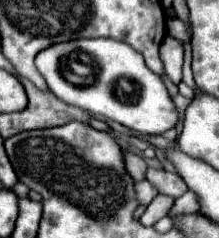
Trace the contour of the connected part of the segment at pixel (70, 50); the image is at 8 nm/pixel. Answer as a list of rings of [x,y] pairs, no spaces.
[[[96,37],[56,43],[36,55],[36,67],[60,101],[96,117],[122,123],[142,135],[162,135],[176,125],[176,107],[160,75],[152,73],[144,57],[122,41]]]

